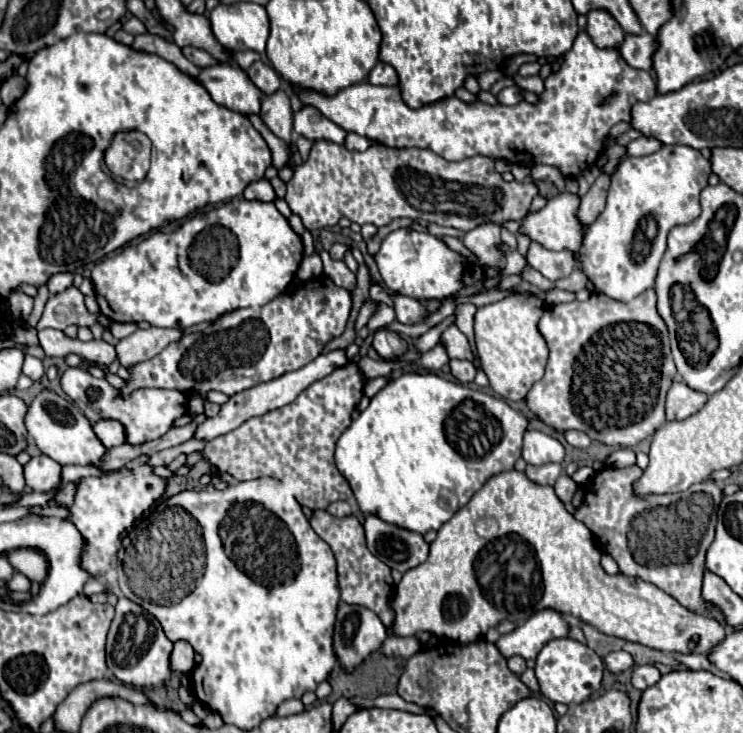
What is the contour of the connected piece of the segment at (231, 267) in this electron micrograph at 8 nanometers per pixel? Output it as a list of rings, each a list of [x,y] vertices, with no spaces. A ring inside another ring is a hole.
[[[235,197],[217,209],[199,213],[199,225],[211,227],[205,227],[197,237],[195,225],[183,225],[175,233],[157,231],[141,243],[129,245],[121,253],[97,263],[91,271],[91,281],[101,313],[111,321],[147,321],[153,327],[173,329],[215,321],[229,311],[265,305],[275,299],[291,283],[303,259],[303,241],[277,211],[275,203]],[[191,237],[195,237],[193,245]],[[189,247],[191,265],[195,265],[203,277],[189,265]],[[205,277],[211,277],[211,283]]]

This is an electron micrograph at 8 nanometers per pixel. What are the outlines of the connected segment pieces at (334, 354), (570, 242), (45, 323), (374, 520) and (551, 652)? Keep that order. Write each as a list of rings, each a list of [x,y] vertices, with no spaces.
[[[335,349],[335,351],[329,351],[329,353],[321,353],[319,357],[315,357],[311,363],[307,363],[305,367],[297,369],[297,371],[291,371],[291,373],[285,373],[283,377],[277,377],[275,381],[267,381],[263,385],[257,385],[257,387],[251,387],[243,393],[237,393],[233,397],[229,397],[229,401],[221,407],[221,411],[215,415],[215,417],[207,417],[201,425],[197,425],[197,431],[193,435],[193,439],[199,439],[199,441],[211,441],[219,435],[225,435],[233,429],[237,429],[241,423],[245,423],[247,419],[255,417],[255,415],[263,415],[267,411],[273,411],[277,407],[283,407],[291,401],[295,401],[295,397],[305,391],[311,383],[327,377],[329,373],[333,373],[337,367],[343,367],[347,363],[347,355],[345,355],[345,349]]]
[[[561,193],[549,199],[539,211],[527,211],[527,217],[519,221],[519,233],[551,251],[571,249],[579,259],[583,233],[577,219],[577,207],[577,195]]]
[[[69,287],[63,293],[49,295],[45,311],[37,323],[37,329],[53,327],[63,331],[67,325],[93,327],[95,323],[97,323],[97,315],[87,311],[83,303],[83,293],[77,287]]]
[[[373,515],[365,519],[365,535],[369,551],[401,573],[421,565],[429,555],[429,545],[423,535],[399,529]]]
[[[571,637],[551,639],[537,655],[535,675],[539,679],[541,693],[553,703],[583,703],[591,693],[599,691],[603,677],[603,661],[601,657],[589,649],[585,643],[579,643]]]

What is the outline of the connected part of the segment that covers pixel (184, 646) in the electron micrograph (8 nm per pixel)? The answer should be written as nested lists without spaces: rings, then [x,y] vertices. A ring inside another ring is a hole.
[[[177,641],[171,653],[171,669],[183,675],[191,673],[191,669],[195,667],[193,657],[195,657],[195,651],[191,649],[191,645],[187,641]]]

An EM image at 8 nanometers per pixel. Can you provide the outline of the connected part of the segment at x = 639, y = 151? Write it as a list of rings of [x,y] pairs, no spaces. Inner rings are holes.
[[[639,137],[635,141],[631,141],[627,145],[627,155],[633,155],[633,157],[641,157],[641,155],[651,155],[655,151],[659,151],[663,147],[663,143],[659,143],[657,139],[653,137]]]

